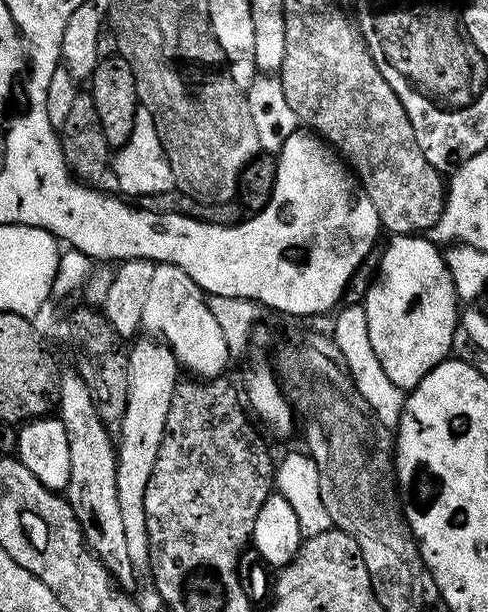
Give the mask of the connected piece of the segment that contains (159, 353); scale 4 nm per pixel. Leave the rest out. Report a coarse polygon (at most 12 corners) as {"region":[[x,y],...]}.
{"region":[[150,337],[128,351],[116,493],[128,554],[150,562],[144,489],[179,364]]}

